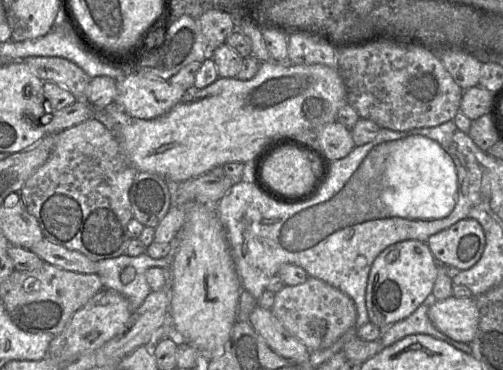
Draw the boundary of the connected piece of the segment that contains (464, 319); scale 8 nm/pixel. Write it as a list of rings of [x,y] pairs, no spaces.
[[[452,295],[443,300],[432,297],[428,317],[443,334],[455,341],[469,344],[476,334],[479,311],[474,297]]]

